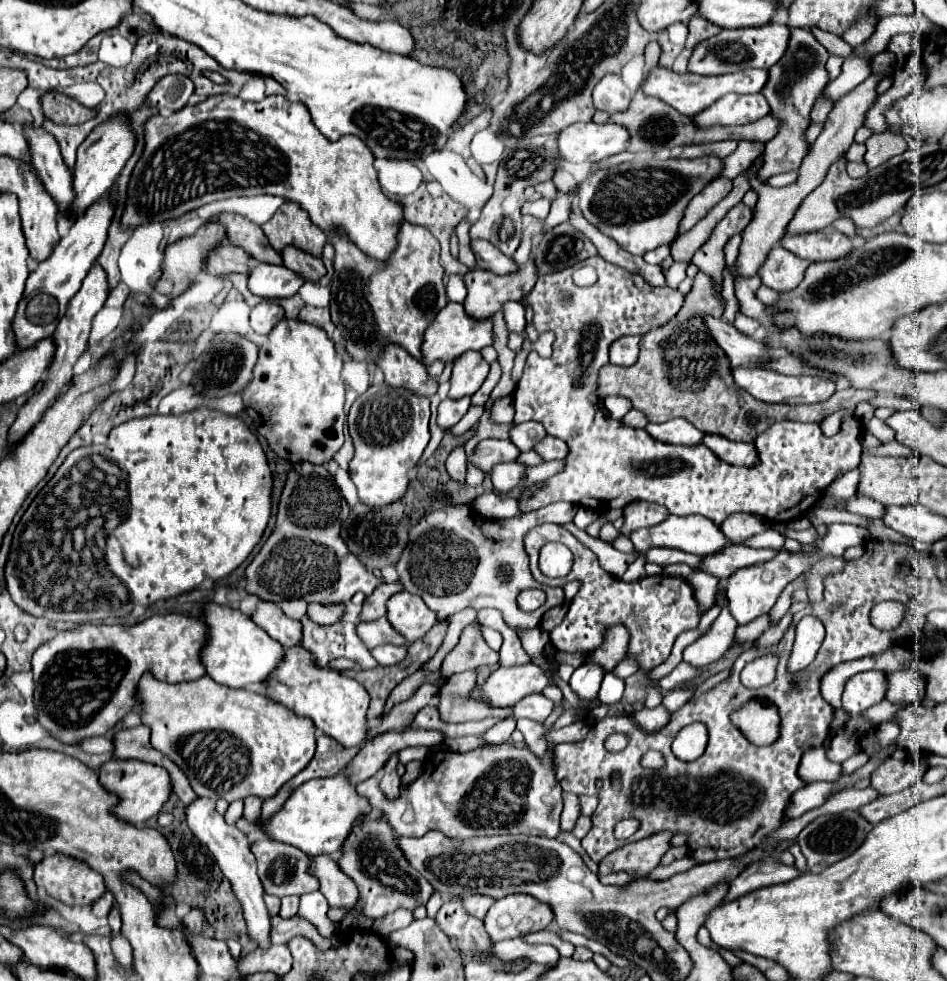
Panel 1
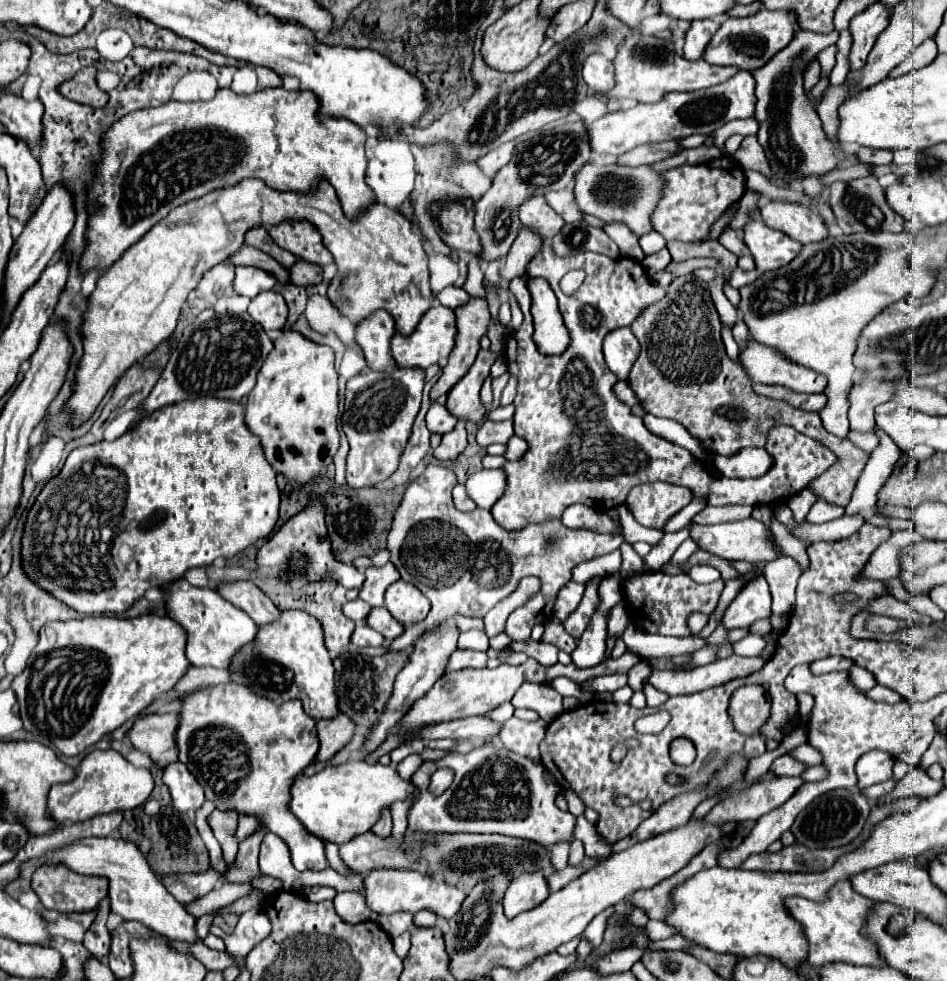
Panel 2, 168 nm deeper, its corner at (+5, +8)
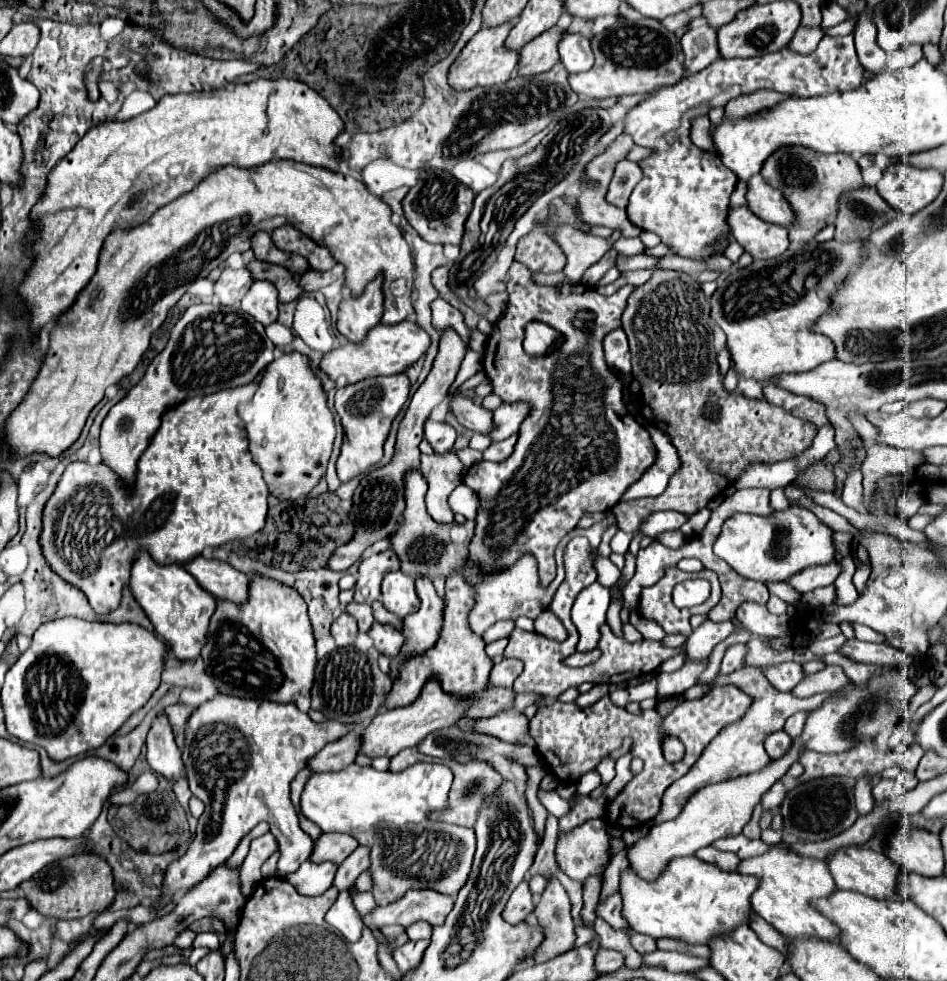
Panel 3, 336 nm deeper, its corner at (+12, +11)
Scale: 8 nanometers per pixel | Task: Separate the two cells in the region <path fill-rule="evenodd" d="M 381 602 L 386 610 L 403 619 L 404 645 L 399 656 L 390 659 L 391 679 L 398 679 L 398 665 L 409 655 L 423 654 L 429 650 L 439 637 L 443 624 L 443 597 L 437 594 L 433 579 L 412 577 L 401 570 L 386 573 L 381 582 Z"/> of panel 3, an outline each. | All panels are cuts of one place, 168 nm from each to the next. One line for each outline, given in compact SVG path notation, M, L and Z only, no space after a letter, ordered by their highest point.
M401 570L386 573L381 582L381 602L386 610L402 619L416 612L420 599L416 595L414 577Z
M414 577L416 595L420 605L416 612L403 619L404 645L399 656L390 659L391 679L398 679L398 665L409 655L423 654L439 637L443 624L443 597L437 594L433 579Z

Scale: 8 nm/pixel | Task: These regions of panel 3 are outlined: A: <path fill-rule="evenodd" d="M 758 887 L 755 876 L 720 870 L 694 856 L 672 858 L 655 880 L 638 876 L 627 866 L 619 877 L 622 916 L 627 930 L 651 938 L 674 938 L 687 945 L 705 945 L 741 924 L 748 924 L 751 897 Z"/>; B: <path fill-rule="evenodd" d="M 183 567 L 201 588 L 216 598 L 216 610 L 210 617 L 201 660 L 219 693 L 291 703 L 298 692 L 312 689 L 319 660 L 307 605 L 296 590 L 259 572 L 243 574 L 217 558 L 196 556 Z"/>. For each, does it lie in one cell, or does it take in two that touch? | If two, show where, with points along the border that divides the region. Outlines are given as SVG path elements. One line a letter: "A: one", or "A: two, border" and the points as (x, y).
A: one
B: two, border (249, 575), (247, 597), (243, 602), (229, 601), (225, 598), (216, 599)

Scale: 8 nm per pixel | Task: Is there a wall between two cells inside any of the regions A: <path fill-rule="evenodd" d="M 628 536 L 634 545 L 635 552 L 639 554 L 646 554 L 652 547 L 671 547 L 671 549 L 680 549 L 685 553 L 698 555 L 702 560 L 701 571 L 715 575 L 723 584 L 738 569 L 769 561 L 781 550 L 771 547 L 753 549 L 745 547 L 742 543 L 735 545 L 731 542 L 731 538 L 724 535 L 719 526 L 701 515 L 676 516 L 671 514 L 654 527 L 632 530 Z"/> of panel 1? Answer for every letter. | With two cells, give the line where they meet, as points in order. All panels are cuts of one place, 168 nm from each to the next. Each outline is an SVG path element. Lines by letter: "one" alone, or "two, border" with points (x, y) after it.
A: two, border (732, 543), (715, 554), (701, 558)

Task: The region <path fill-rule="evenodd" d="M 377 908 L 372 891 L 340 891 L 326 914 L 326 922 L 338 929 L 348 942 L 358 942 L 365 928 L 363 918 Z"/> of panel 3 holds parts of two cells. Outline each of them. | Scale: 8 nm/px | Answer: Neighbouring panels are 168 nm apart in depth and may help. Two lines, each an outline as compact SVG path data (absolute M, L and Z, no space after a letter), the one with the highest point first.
M350 889L350 894L352 895L353 906L356 907L360 919L365 918L366 915L371 914L373 910L377 908L372 891L359 892Z
M340 891L336 902L334 902L326 914L326 922L333 929L338 929L348 942L358 942L365 928L363 919L360 919L356 907L353 906L350 891Z

